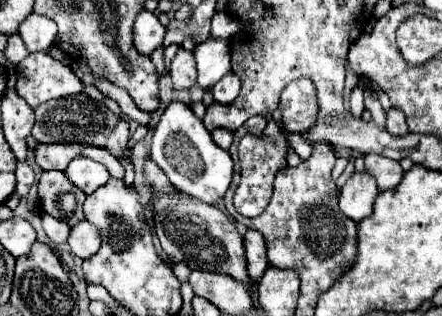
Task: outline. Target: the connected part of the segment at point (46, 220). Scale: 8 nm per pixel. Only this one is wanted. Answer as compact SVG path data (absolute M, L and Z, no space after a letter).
M41 213L41 225L43 225L47 237L57 245L65 243L69 237L69 231L71 231L71 227L65 221L59 221L59 219L51 217L49 213Z

